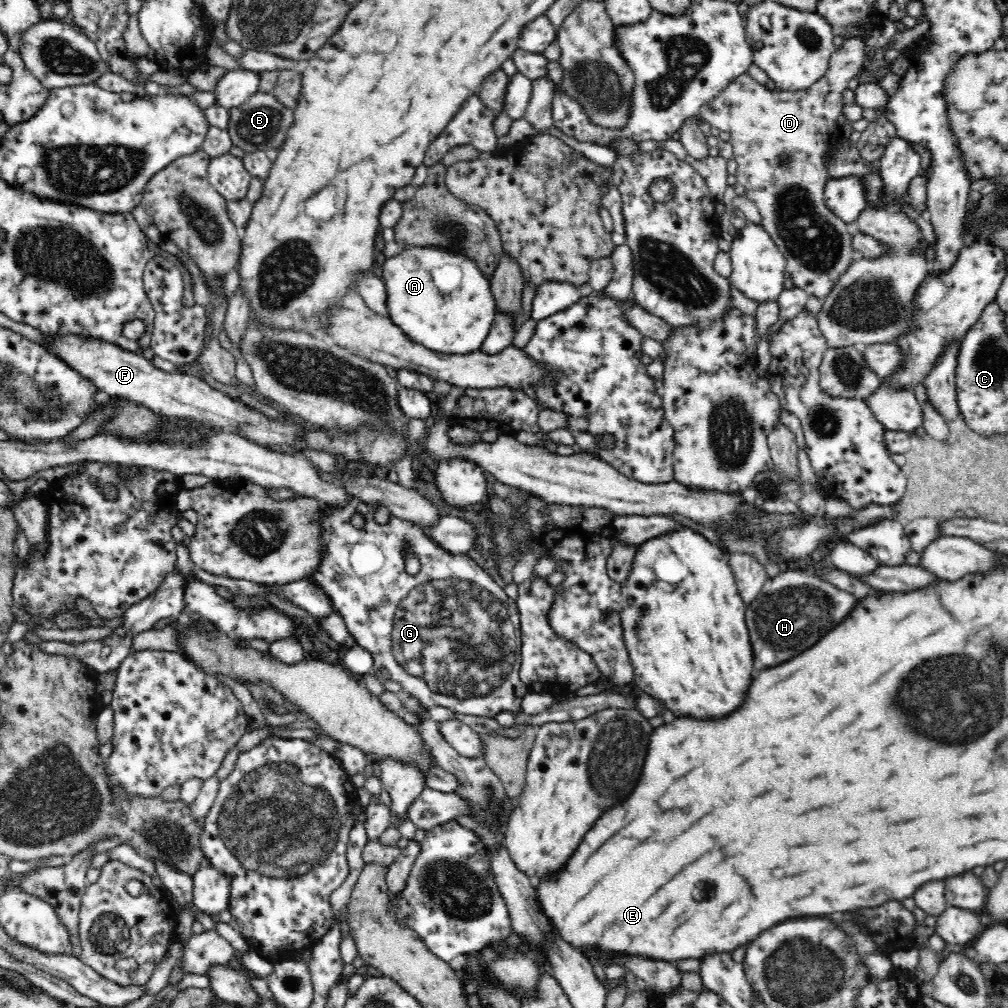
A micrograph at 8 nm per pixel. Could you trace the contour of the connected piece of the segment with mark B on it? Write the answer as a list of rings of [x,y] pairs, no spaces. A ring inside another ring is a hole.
[[[260,91],[250,96],[242,106],[230,108],[229,113],[230,124],[227,131],[232,137],[232,144],[246,153],[260,149],[269,153],[278,150],[284,144],[288,129],[295,119],[293,109],[284,106],[272,93],[264,94]]]

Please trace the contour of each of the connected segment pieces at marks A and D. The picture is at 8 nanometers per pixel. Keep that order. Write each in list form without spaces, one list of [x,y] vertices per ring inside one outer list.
[[[442,245],[413,246],[400,254],[386,258],[382,281],[388,293],[391,321],[399,326],[410,340],[437,353],[466,355],[480,351],[491,333],[496,313],[496,299],[492,294],[491,279],[480,269],[474,257],[463,251]]]
[[[860,39],[844,40],[830,57],[823,78],[807,89],[796,92],[778,87],[770,90],[765,83],[756,81],[748,73],[741,74],[719,97],[704,105],[699,115],[700,121],[709,122],[711,126],[730,133],[733,160],[737,162],[737,183],[746,189],[745,194],[757,206],[760,223],[784,255],[794,286],[817,298],[825,298],[839,276],[851,265],[852,259],[857,257],[851,243],[852,236],[848,232],[848,223],[828,207],[824,191],[831,181],[828,162],[832,161],[842,140],[842,130],[838,126],[838,118],[844,106],[842,93],[848,89],[848,82],[862,72],[864,56],[864,42]]]

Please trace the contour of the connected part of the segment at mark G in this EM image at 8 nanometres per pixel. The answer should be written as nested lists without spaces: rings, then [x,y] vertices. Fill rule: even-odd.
[[[346,492],[345,501],[342,503],[324,503],[322,508],[317,512],[317,526],[319,533],[319,562],[316,568],[309,574],[308,580],[320,590],[329,600],[329,607],[332,613],[338,614],[344,621],[349,635],[354,639],[355,644],[360,648],[367,650],[374,660],[372,672],[382,680],[393,680],[400,683],[403,688],[403,695],[414,695],[420,705],[429,710],[436,706],[449,708],[453,712],[460,714],[469,714],[470,716],[481,716],[482,718],[491,718],[494,720],[500,712],[512,712],[516,714],[524,713],[524,705],[522,700],[524,696],[530,694],[530,689],[520,679],[520,667],[522,664],[521,657],[521,632],[520,632],[520,613],[514,599],[506,595],[504,588],[501,588],[492,576],[478,564],[466,555],[466,553],[454,554],[440,547],[440,543],[436,543],[436,539],[428,534],[422,527],[407,519],[399,518],[394,513],[390,513],[390,518],[386,524],[378,524],[376,522],[376,512],[382,510],[382,503],[371,503],[358,499],[358,496]],[[355,514],[361,514],[366,521],[364,529],[356,529],[351,524],[351,518]],[[408,543],[412,543],[414,551],[420,555],[422,559],[422,568],[416,576],[408,575],[403,565],[402,547]]]

